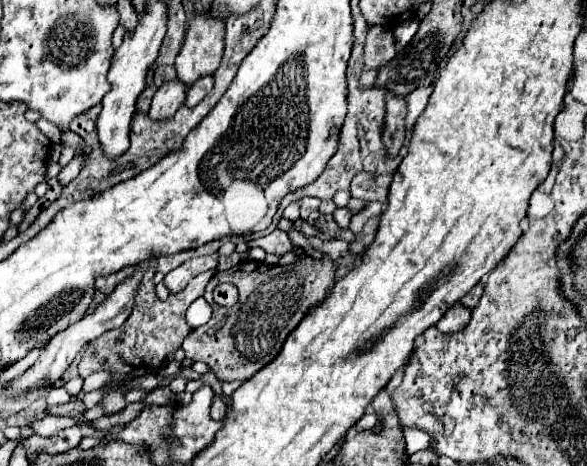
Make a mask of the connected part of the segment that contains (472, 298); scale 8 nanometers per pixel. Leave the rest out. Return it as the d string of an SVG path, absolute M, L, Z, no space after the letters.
M482 283L474 285L474 287L460 299L460 303L462 303L464 307L468 307L468 309L474 309L476 303L480 301L480 295L482 295Z

